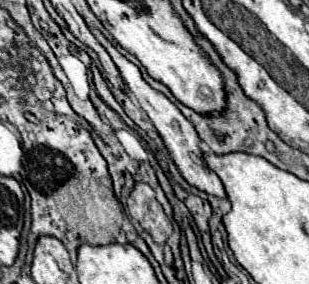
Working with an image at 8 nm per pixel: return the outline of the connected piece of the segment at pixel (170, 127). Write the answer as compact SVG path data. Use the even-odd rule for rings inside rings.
M92 30L92 32L96 34L98 42L108 50L110 58L114 60L114 64L118 66L120 76L124 78L124 82L126 82L126 86L128 86L132 98L146 110L148 118L150 118L152 124L156 126L158 134L162 136L162 140L164 140L164 144L166 144L170 156L172 156L174 164L178 166L180 174L184 176L184 180L186 180L190 186L194 186L194 188L198 188L198 190L202 190L202 192L206 192L206 194L212 194L212 196L216 196L216 198L226 198L226 190L224 190L220 178L206 166L204 152L202 152L202 148L200 148L200 142L202 142L202 140L198 138L198 132L194 130L192 122L188 122L188 120L184 118L184 114L178 110L178 106L176 106L174 102L170 102L162 92L154 90L150 84L146 84L144 78L142 78L142 74L140 74L140 70L138 70L138 66L134 66L130 60L126 60L126 58L102 36L102 32L96 32L96 30Z

